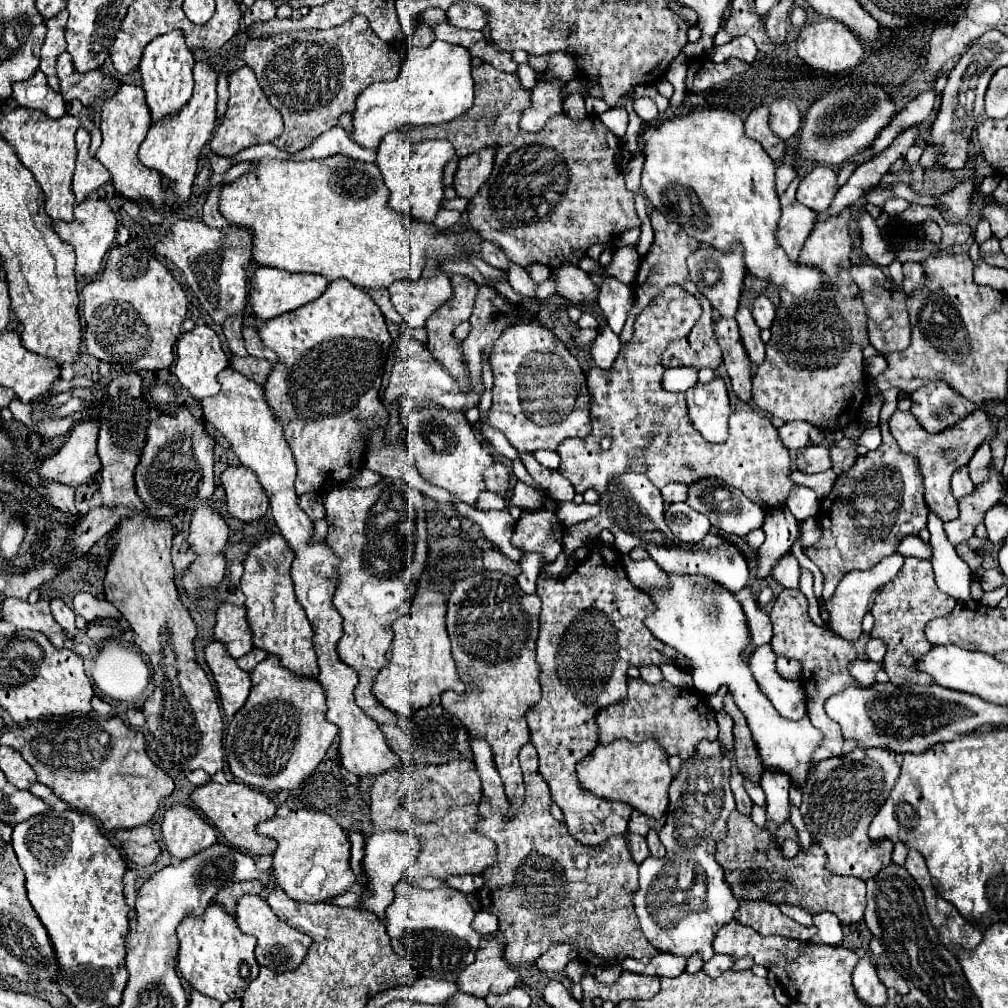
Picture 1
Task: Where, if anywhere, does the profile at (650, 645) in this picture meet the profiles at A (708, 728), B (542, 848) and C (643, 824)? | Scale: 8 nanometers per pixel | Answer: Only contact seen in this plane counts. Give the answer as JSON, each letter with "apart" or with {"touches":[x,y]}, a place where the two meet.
{"A":{"touches":[607,706]},"B":{"touches":[587,844]},"C":{"touches":[629,820]}}

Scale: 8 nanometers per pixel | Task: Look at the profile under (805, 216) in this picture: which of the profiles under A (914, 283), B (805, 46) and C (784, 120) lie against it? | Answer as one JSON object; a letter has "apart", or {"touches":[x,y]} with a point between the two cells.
{"A":"apart","B":"apart","C":"apart"}

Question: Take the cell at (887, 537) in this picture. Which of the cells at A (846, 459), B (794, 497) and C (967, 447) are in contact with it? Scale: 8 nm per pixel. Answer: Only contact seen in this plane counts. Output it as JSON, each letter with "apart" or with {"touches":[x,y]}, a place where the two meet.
{"A":{"touches":[850,467]},"B":{"touches":[819,507]},"C":{"touches":[922,480]}}

